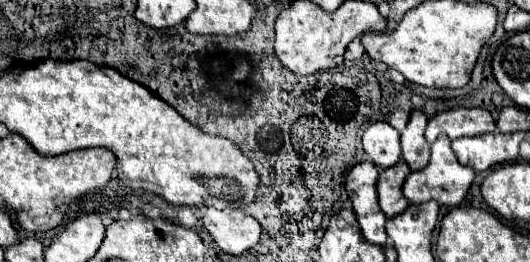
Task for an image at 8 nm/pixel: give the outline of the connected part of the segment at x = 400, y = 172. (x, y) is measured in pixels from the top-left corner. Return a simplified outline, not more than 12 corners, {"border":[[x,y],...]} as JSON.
{"border":[[405,160],[383,168],[377,182],[387,218],[409,206],[401,186],[411,172]]}

